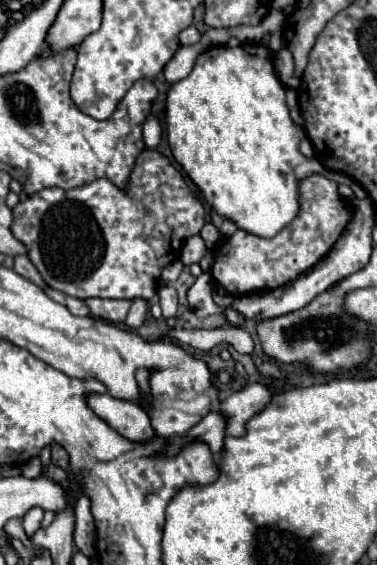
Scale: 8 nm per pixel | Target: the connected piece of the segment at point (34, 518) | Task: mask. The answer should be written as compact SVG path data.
M37 507L29 509L29 513L25 513L25 517L23 517L23 529L25 529L25 533L33 535L39 529L41 519L43 519L43 511L41 509L37 509Z

